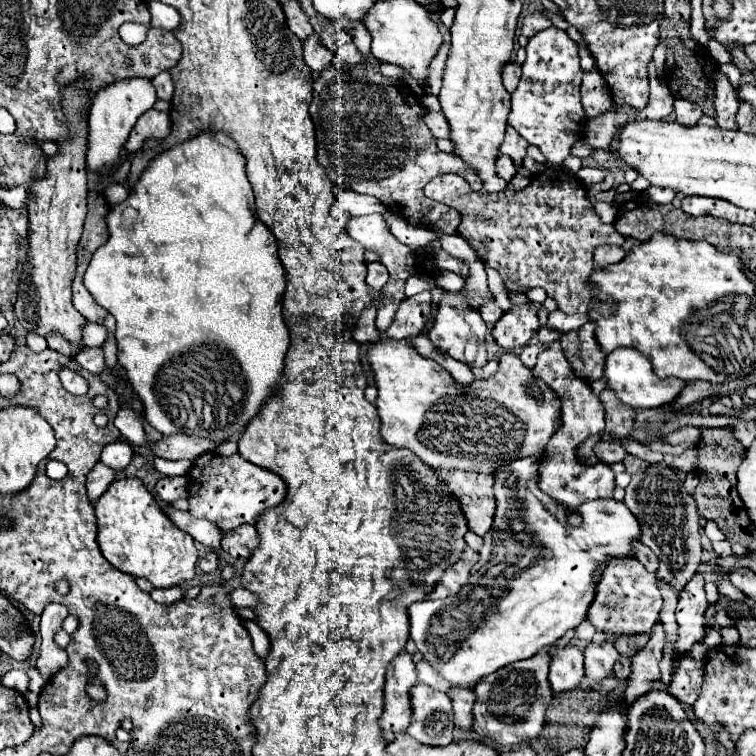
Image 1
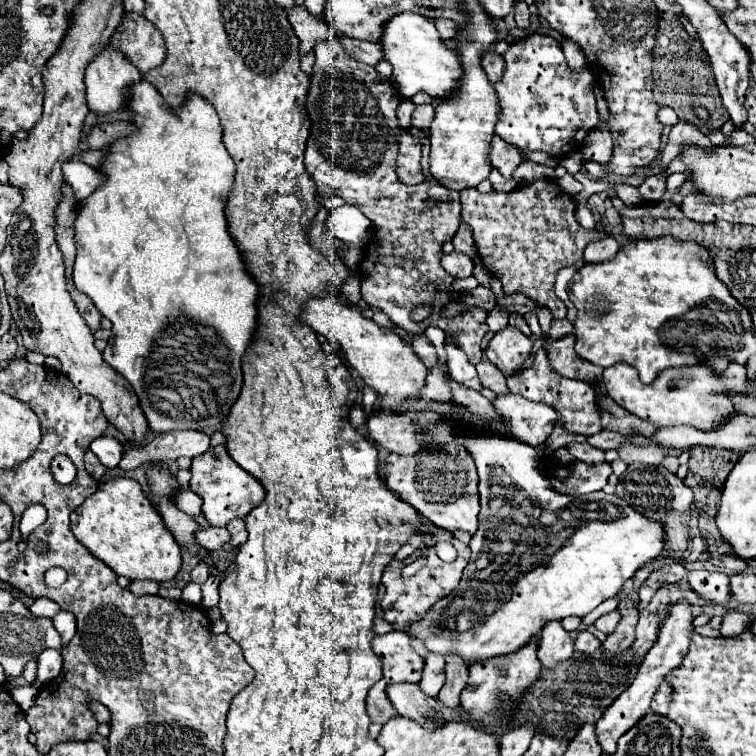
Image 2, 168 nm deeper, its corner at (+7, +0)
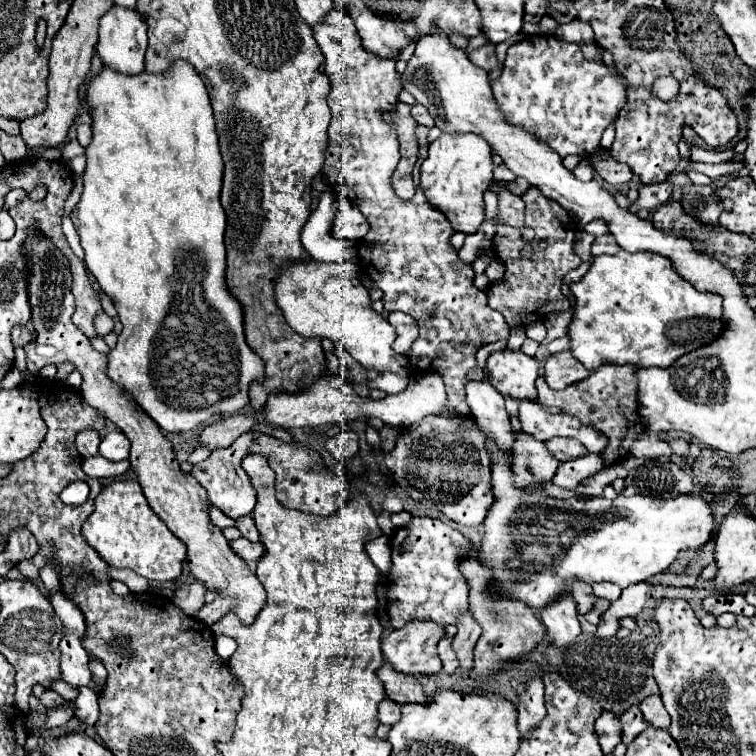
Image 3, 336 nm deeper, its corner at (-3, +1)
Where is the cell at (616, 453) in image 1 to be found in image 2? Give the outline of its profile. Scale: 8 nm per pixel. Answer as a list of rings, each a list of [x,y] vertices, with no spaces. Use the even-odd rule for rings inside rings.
[[[569,442],[565,446],[575,460],[581,460],[581,462],[587,462],[587,464],[597,464],[597,462],[603,462],[603,456],[605,452],[603,450],[595,450],[593,446],[589,446],[587,442]]]

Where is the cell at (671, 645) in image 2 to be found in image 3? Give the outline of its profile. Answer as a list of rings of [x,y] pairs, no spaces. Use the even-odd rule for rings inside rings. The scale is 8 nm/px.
[[[633,705],[629,711],[625,711],[621,717],[621,725],[623,725],[623,735],[621,741],[627,745],[631,743],[643,729],[647,729],[647,721],[643,721],[643,713],[639,709],[639,705]]]

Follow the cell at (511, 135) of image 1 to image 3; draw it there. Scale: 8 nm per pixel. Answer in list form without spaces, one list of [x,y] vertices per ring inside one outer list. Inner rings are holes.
[[[497,153],[493,155],[493,163],[495,163],[495,171],[493,171],[495,179],[499,179],[499,181],[513,181],[515,179],[515,175],[507,169],[507,165],[503,165],[503,159]]]

